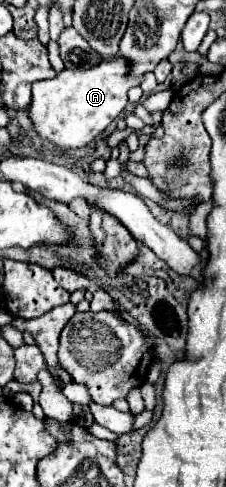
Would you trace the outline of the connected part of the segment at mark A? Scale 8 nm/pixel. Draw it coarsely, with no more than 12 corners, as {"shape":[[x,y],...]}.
{"shape":[[124,56],[32,84],[34,130],[82,148],[126,108]]}

